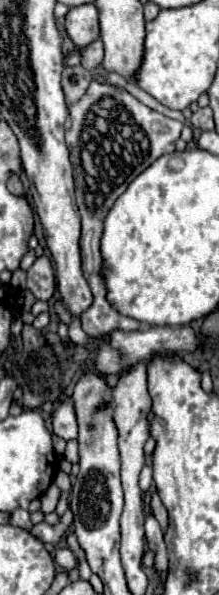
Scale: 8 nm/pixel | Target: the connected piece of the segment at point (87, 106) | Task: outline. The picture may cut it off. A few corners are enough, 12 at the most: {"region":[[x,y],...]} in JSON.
{"region":[[93,81],[65,131],[83,223],[87,335],[139,331],[101,275],[103,219],[183,123]]}

